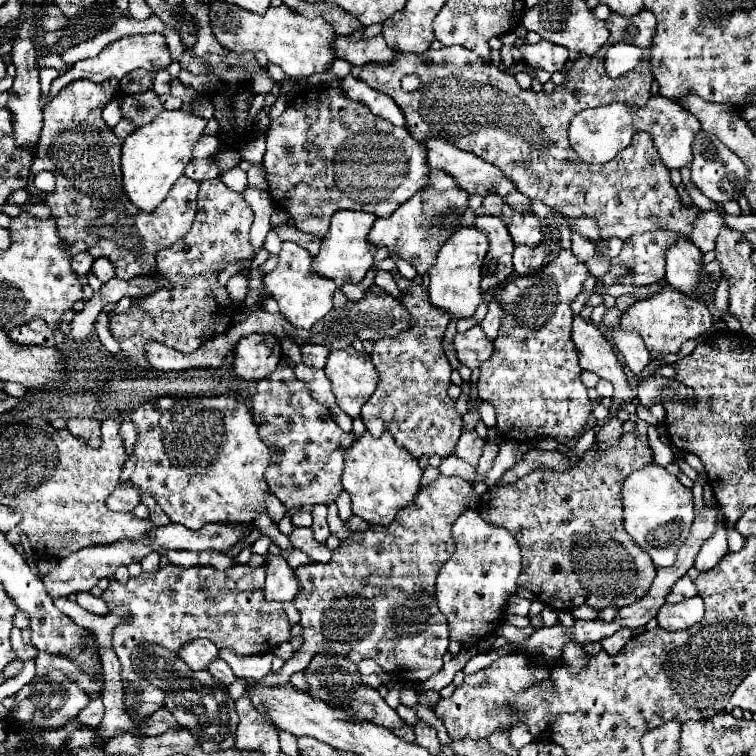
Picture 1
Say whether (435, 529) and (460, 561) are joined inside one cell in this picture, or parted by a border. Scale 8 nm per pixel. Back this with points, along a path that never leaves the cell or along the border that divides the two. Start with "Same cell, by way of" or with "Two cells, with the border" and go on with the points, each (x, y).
Two cells, with the border (440, 612), (437, 608), (435, 594), (437, 574), (441, 566), (452, 556), (453, 550), (455, 550), (452, 539), (454, 523), (462, 513), (469, 509)

